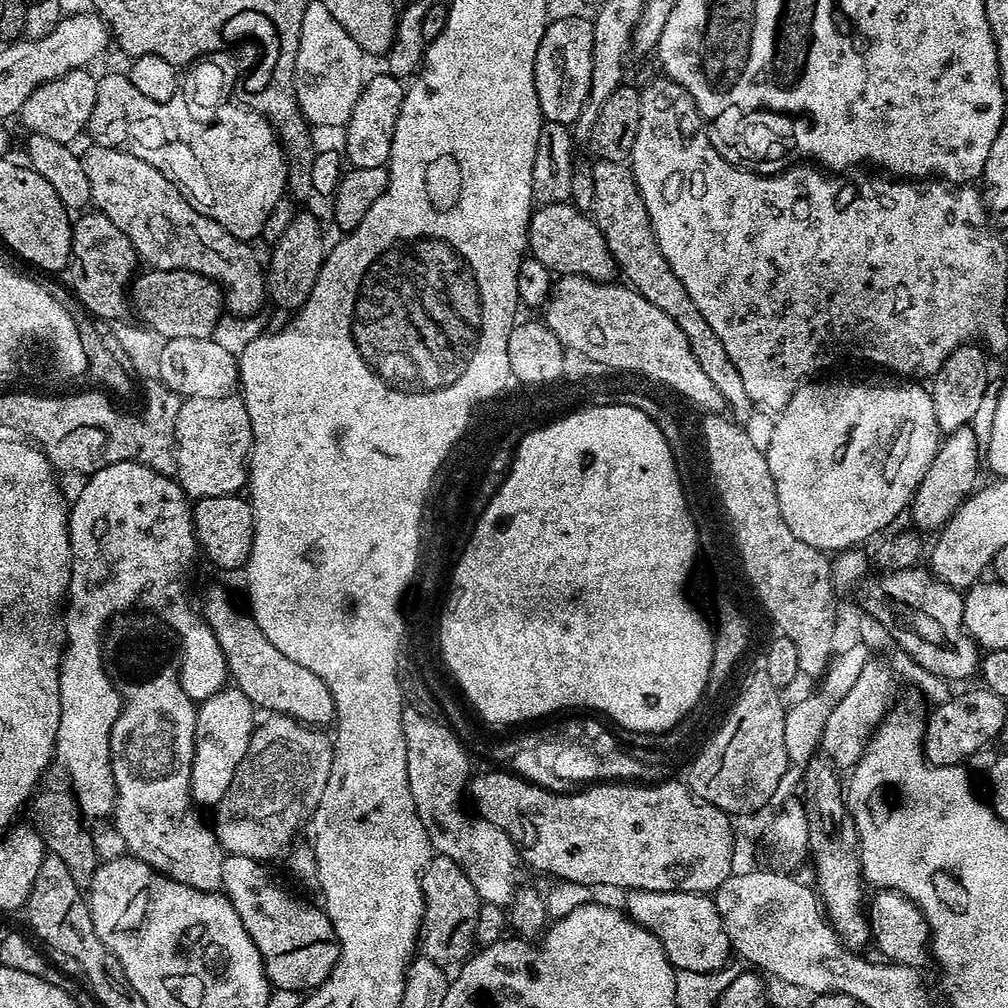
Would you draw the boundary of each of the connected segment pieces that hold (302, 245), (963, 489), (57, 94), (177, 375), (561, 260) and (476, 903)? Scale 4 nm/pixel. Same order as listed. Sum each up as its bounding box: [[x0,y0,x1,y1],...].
[[266,211,326,310],[910,427,982,533],[18,68,97,145],[157,337,239,397],[527,202,618,281],[417,855,482,968]]

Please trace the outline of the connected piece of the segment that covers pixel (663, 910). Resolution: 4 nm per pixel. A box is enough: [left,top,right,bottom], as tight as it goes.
[622,888,729,972]

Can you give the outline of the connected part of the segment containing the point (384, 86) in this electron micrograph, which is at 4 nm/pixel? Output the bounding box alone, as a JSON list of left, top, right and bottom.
[342,74,405,168]

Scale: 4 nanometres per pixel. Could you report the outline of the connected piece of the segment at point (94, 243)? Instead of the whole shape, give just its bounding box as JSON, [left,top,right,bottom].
[66,210,138,321]

